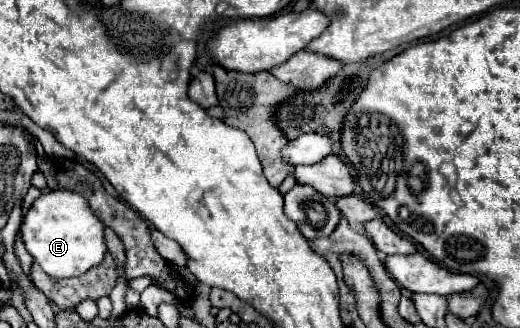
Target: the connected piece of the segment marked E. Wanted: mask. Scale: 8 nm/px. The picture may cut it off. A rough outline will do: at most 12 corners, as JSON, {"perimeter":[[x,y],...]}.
{"perimeter":[[70,189],[42,193],[20,227],[54,279],[108,251],[106,225]]}

